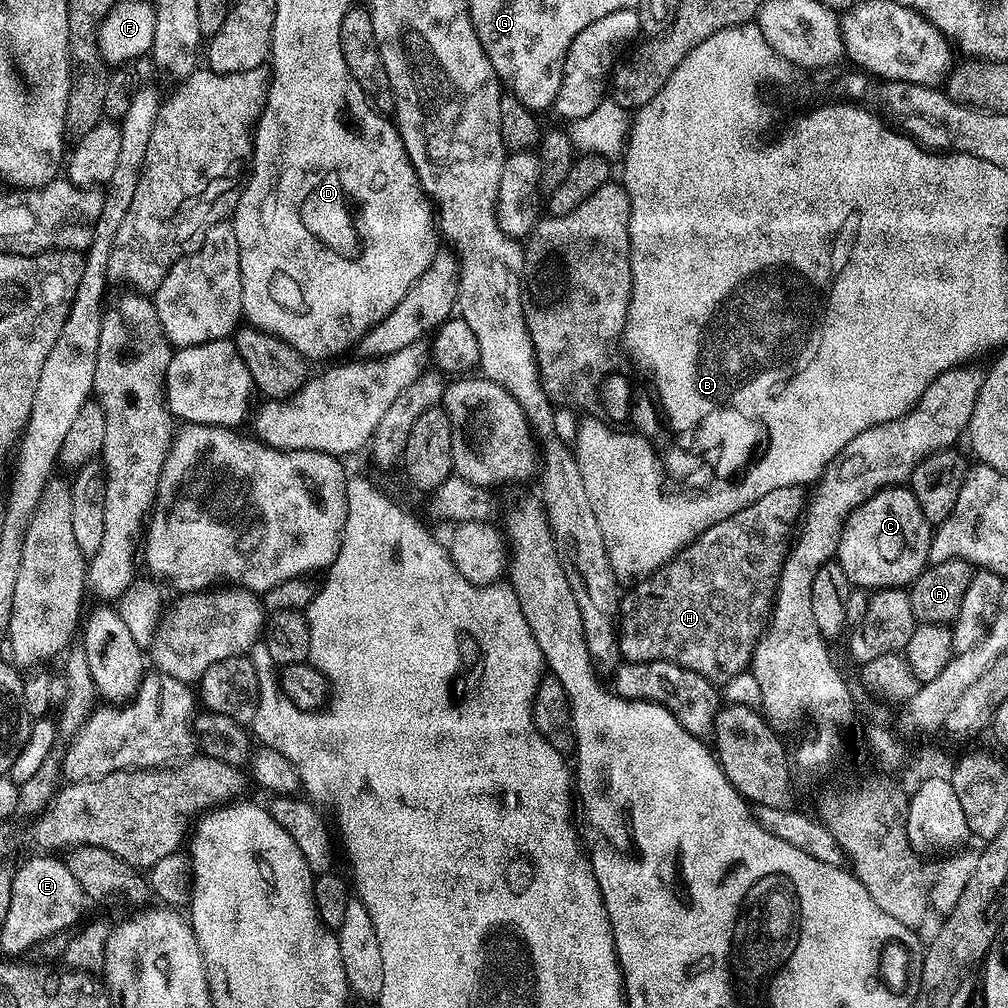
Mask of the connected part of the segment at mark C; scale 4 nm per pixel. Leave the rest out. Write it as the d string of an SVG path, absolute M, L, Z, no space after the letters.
M911 487L883 488L846 518L835 559L842 566L849 585L865 590L907 589L930 563L928 551L933 531Z

